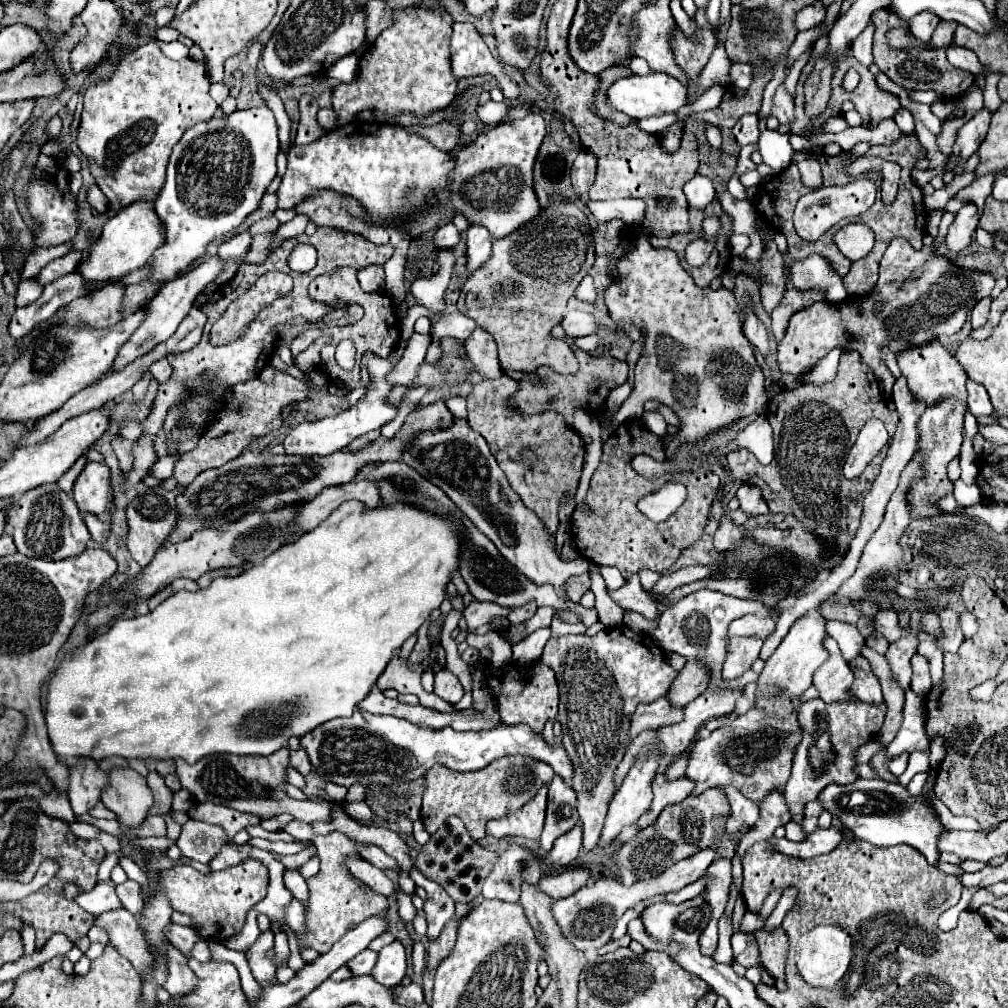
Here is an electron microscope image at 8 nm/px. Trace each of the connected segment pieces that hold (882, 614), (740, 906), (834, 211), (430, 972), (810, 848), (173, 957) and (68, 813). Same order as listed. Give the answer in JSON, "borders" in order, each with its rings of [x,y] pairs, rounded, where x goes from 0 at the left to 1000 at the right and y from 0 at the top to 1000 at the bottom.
{"borders":[[[[875,604],[871,606],[871,610],[867,612],[867,622],[869,626],[873,626],[883,638],[893,634],[897,628],[901,628],[901,624],[893,624],[891,622],[891,612],[885,604]]],[[[732,889],[729,895],[727,906],[726,906],[728,926],[732,924],[733,916],[735,912],[737,911],[739,905],[741,904],[740,901],[741,900],[740,900],[737,890]]],[[[860,177],[849,178],[849,180],[839,182],[839,184],[829,184],[829,186],[812,186],[806,191],[796,193],[796,197],[792,199],[790,209],[788,209],[788,225],[796,237],[810,239],[815,231],[819,231],[831,219],[859,211],[865,205],[870,192],[867,180]]],[[[450,910],[448,914],[444,914],[444,918],[438,922],[437,930],[429,936],[425,936],[425,953],[423,953],[423,963],[421,963],[421,973],[419,973],[419,981],[421,981],[421,993],[425,997],[429,997],[429,971],[433,965],[433,959],[448,945],[448,939],[452,936],[452,922],[454,922],[454,914],[458,910]]],[[[824,819],[823,822],[811,821],[796,835],[787,835],[779,830],[771,831],[769,829],[766,829],[763,834],[769,844],[800,852],[822,846],[831,839],[836,831],[835,824]]],[[[169,938],[167,939],[167,971],[163,975],[163,981],[171,989],[181,989],[181,987],[190,985],[194,977],[196,977],[196,969],[187,959],[185,949],[181,949],[179,943]]],[[[52,785],[52,787],[48,787],[44,793],[34,793],[38,799],[40,799],[40,803],[48,809],[48,811],[60,811],[60,814],[63,814],[63,816],[73,816],[75,814],[75,811],[73,811],[73,807],[71,807],[71,803],[69,803],[69,795],[67,795],[67,789],[65,787],[56,787],[56,785]]]]}

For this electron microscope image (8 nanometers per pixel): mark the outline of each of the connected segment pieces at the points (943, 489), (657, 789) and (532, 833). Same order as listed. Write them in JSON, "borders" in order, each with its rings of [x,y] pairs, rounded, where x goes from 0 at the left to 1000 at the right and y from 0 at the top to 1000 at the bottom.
{"borders":[[[[937,394],[937,396],[931,396],[925,404],[919,404],[919,408],[915,410],[915,414],[911,418],[911,430],[913,430],[911,441],[913,441],[913,445],[917,445],[921,449],[919,451],[919,469],[917,469],[917,473],[913,477],[909,477],[905,481],[905,485],[901,489],[903,505],[911,513],[935,511],[935,507],[927,499],[933,493],[937,493],[938,489],[944,489],[944,477],[938,471],[938,463],[952,449],[956,408],[958,408],[956,400],[952,400],[950,396],[944,396],[944,394]]],[[[651,767],[651,773],[647,775],[647,787],[649,787],[649,793],[647,793],[647,799],[645,803],[633,813],[633,820],[641,820],[645,816],[649,816],[655,809],[655,805],[661,801],[661,799],[667,799],[667,797],[673,797],[677,795],[679,791],[685,789],[688,777],[679,769],[675,773],[669,773],[669,775],[663,775],[659,773],[657,767]]],[[[540,779],[528,795],[524,795],[518,803],[506,807],[504,811],[490,813],[482,820],[482,828],[492,832],[498,830],[522,830],[528,834],[536,832],[540,820],[540,807],[542,807],[542,787],[544,781]]]]}

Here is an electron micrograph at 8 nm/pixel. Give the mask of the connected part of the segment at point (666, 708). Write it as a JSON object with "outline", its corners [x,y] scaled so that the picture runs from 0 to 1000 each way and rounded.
{"outline":[[[661,691],[651,693],[647,699],[639,697],[635,701],[631,701],[631,705],[627,707],[627,719],[623,725],[623,733],[629,733],[635,725],[641,723],[651,723],[669,715],[677,713],[677,703],[675,701],[665,701],[665,695]]]}

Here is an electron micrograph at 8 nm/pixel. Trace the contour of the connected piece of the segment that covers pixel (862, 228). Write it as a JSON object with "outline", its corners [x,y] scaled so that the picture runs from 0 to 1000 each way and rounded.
{"outline":[[[841,221],[827,233],[829,245],[833,245],[835,253],[843,259],[851,259],[861,253],[867,245],[865,227],[857,221]]]}

